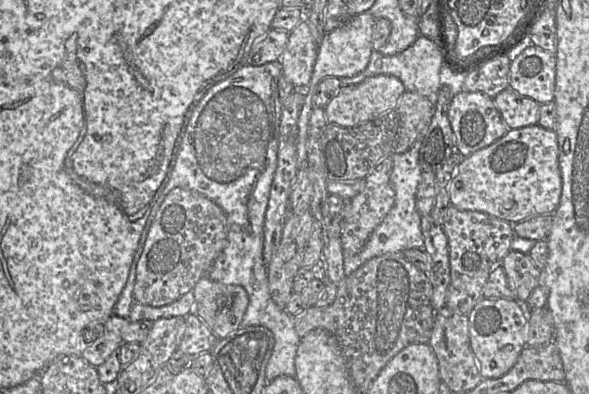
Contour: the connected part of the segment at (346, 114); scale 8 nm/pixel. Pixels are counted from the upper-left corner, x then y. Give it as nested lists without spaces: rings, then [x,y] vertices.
[[[391,75],[372,76],[358,84],[342,86],[324,109],[327,122],[353,127],[374,120],[388,111],[395,110],[398,99],[405,92],[403,83]]]

